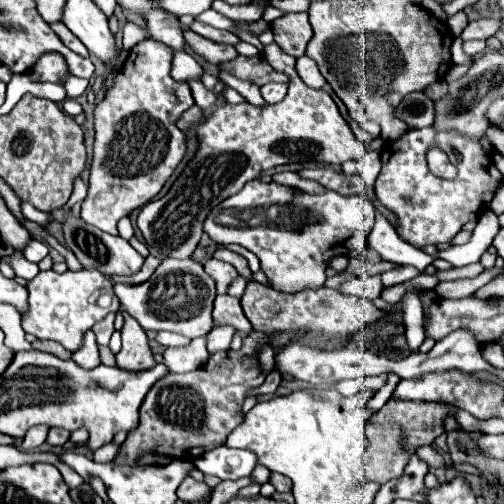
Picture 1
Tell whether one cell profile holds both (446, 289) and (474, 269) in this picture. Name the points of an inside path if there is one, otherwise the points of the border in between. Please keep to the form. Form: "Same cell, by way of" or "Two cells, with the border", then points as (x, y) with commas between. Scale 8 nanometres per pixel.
Two cells, with the border (440, 281), (471, 279), (479, 276), (479, 274), (482, 274), (486, 269)

